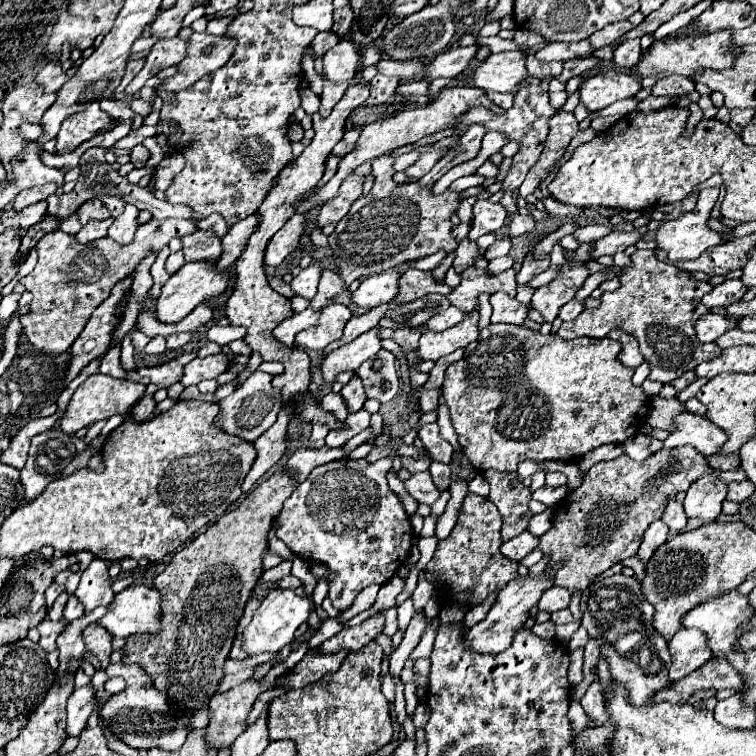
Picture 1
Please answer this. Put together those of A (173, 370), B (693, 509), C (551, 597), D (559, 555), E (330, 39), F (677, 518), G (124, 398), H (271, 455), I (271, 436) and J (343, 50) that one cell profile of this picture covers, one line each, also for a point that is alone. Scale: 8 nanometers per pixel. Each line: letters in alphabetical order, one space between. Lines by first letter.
A
B
C
D
E
F
G
H I
J

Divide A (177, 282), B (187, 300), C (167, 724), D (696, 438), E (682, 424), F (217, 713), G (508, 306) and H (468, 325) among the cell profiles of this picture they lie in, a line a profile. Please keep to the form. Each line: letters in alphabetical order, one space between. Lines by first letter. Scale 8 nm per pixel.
A B
C
D E
F
G
H

